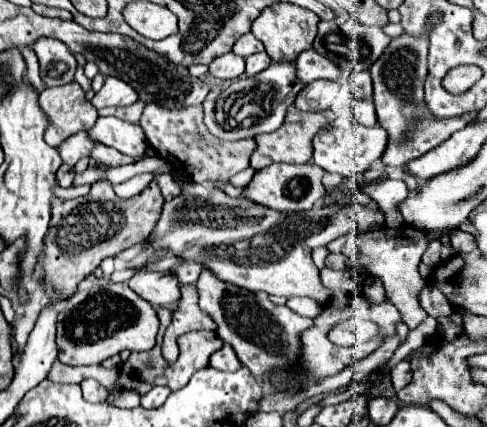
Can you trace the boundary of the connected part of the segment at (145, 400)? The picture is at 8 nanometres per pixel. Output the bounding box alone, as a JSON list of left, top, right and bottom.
[141,387,169,409]

